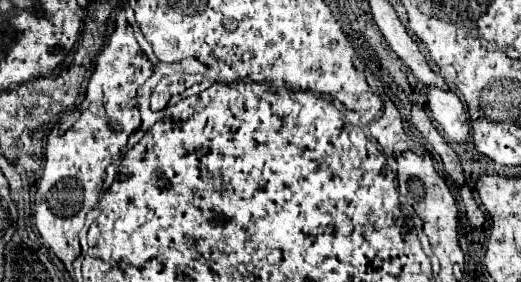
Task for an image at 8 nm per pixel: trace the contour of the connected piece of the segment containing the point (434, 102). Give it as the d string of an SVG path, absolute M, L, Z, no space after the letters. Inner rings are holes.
M428 86L428 108L432 112L434 122L442 126L446 136L454 142L464 142L468 138L468 120L462 108L460 98L452 90L442 90L436 86Z

